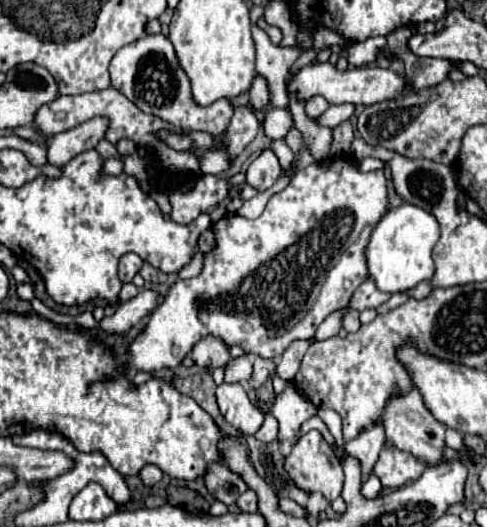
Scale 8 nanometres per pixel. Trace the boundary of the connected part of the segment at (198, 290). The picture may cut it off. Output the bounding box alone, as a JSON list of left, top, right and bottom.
[125,159,387,373]

